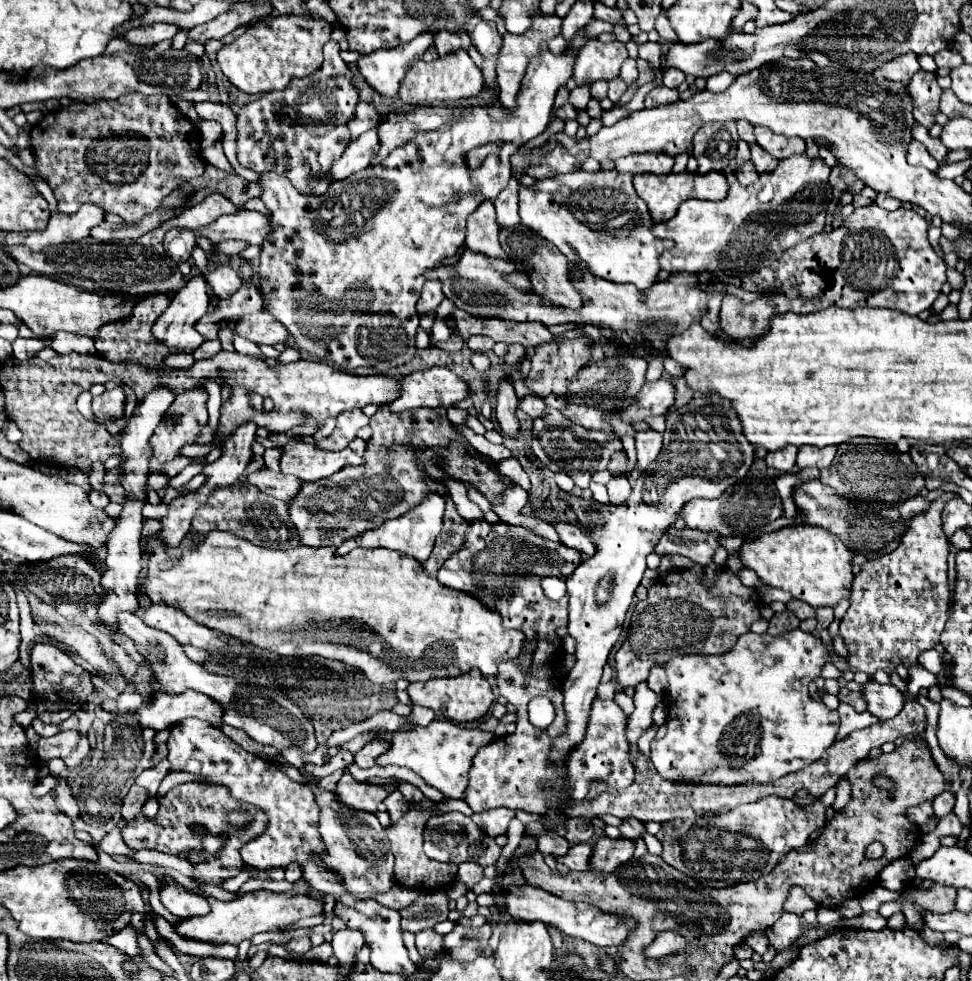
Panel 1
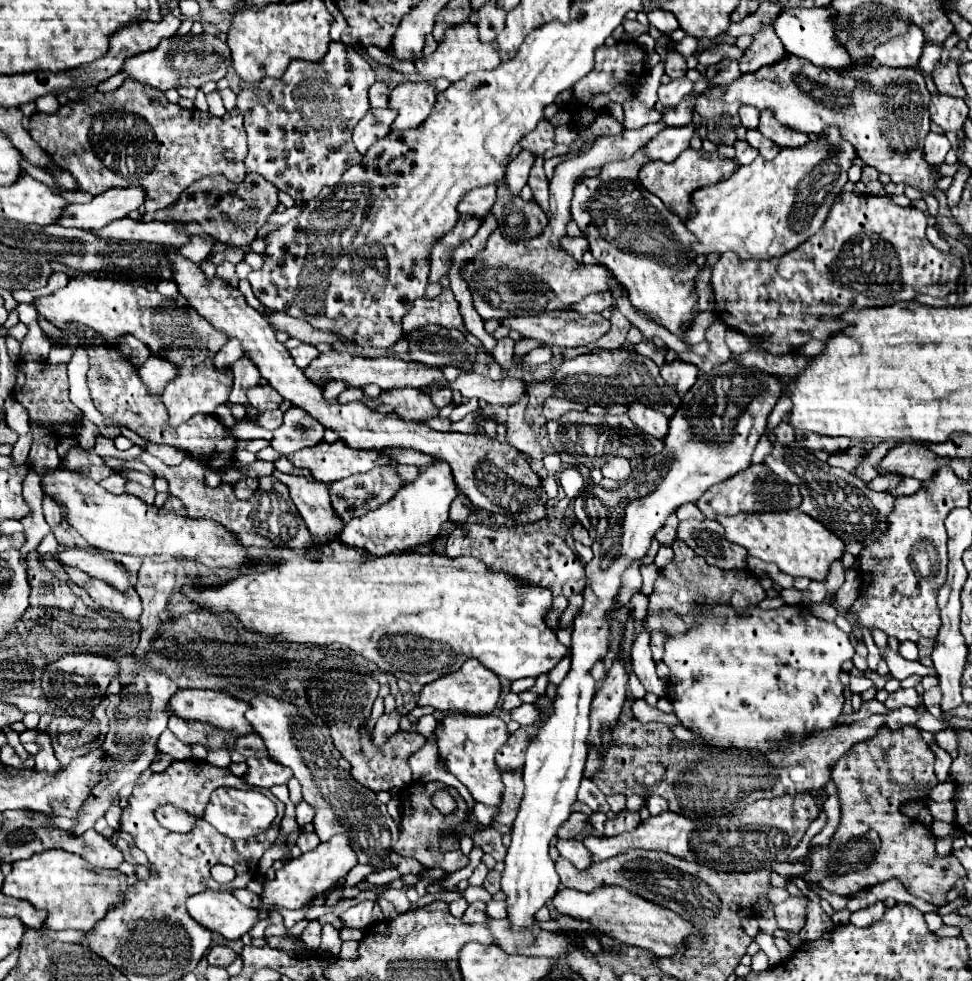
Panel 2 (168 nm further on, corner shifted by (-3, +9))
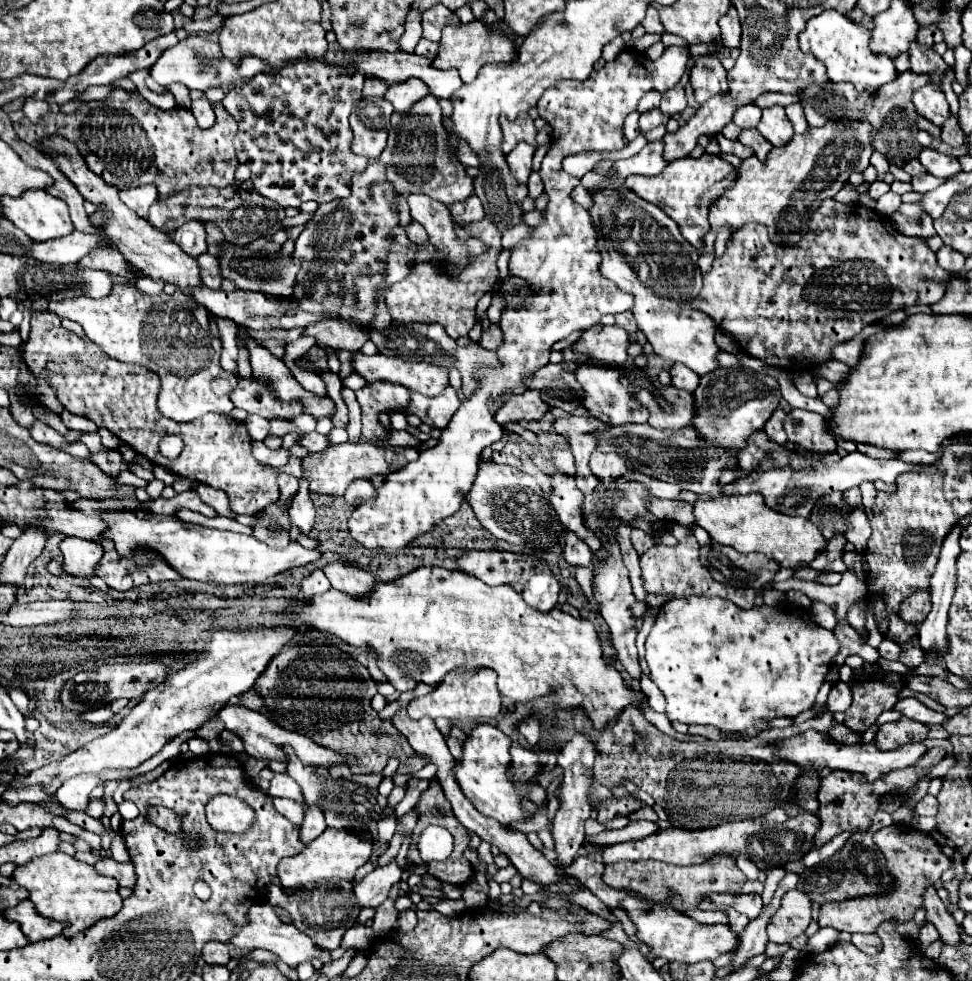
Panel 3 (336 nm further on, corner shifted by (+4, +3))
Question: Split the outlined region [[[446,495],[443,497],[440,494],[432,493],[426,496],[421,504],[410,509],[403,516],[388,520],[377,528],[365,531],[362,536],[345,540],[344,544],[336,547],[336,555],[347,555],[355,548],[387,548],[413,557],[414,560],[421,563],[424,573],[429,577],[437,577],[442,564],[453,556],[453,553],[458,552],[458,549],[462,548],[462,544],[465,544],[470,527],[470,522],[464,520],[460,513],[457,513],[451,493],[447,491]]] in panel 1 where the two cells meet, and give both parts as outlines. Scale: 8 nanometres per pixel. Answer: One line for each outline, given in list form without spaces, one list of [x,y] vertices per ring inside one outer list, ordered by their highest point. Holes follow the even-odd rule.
[[[447,491],[446,495],[446,511],[441,533],[435,541],[434,550],[431,551],[428,560],[422,564],[424,573],[429,577],[437,577],[442,564],[462,548],[470,527],[470,522],[464,520],[460,513],[457,513],[455,501],[451,499],[451,493]]]
[[[432,493],[426,496],[425,499],[421,501],[421,504],[410,509],[409,512],[406,512],[403,516],[399,516],[394,520],[388,520],[377,528],[365,531],[365,533],[362,533],[362,536],[345,540],[344,544],[336,547],[336,555],[347,555],[355,548],[387,548],[406,556],[411,556],[422,565],[425,560],[428,560],[431,551],[434,550],[435,541],[438,539],[442,525],[444,524],[445,511],[445,497],[437,493]]]

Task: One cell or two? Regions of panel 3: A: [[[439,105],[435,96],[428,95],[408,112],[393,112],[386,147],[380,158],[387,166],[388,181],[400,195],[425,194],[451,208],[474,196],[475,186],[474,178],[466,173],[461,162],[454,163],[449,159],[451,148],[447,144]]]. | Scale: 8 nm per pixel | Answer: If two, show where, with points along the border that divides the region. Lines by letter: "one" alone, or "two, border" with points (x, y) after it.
A: one

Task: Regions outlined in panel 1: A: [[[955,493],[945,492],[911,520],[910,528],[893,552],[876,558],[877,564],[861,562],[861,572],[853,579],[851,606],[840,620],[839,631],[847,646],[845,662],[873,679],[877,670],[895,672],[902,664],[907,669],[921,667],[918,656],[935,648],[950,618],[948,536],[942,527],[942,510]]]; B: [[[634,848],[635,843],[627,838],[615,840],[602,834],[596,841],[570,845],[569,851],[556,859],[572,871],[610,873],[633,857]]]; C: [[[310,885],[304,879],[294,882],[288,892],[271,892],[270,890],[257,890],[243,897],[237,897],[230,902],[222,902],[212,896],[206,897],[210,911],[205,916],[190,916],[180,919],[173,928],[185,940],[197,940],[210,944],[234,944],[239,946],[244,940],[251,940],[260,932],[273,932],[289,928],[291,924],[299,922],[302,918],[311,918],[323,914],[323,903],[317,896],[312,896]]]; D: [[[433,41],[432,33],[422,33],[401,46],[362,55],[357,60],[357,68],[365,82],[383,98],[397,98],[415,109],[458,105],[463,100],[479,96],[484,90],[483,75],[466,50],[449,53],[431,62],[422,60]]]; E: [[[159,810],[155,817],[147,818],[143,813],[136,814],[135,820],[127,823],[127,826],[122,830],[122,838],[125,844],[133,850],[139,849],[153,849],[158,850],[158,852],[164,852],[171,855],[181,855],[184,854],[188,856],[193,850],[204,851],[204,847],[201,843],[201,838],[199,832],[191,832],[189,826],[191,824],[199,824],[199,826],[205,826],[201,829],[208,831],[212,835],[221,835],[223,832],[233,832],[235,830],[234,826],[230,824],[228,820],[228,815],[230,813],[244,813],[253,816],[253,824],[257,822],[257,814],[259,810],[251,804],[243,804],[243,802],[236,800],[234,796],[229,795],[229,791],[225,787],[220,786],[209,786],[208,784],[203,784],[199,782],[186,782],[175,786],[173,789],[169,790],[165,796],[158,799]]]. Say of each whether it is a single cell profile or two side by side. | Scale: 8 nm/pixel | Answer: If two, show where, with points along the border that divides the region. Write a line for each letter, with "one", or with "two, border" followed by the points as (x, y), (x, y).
A: one
B: two, border (593, 842), (591, 854), (587, 862), (588, 870)
C: one
D: two, border (421, 59), (419, 58), (407, 70), (398, 87), (397, 97)
E: one

